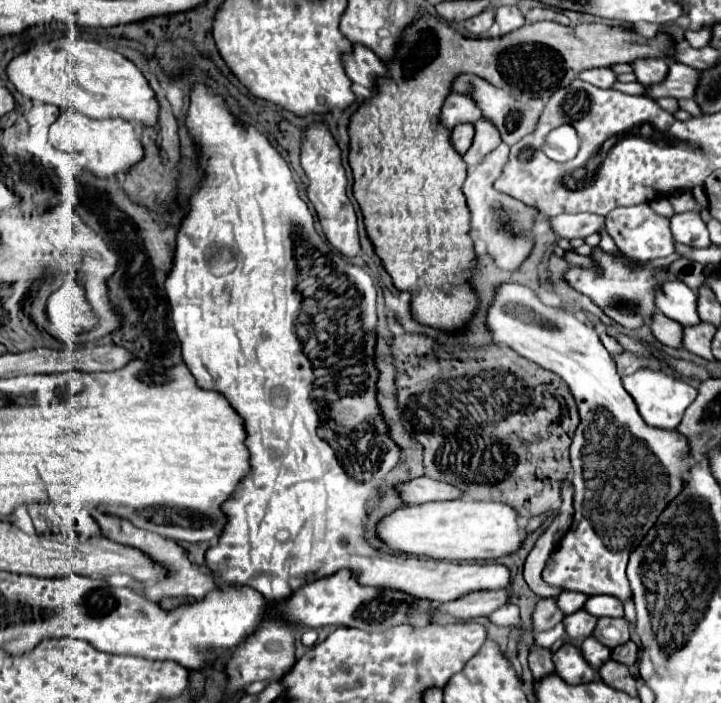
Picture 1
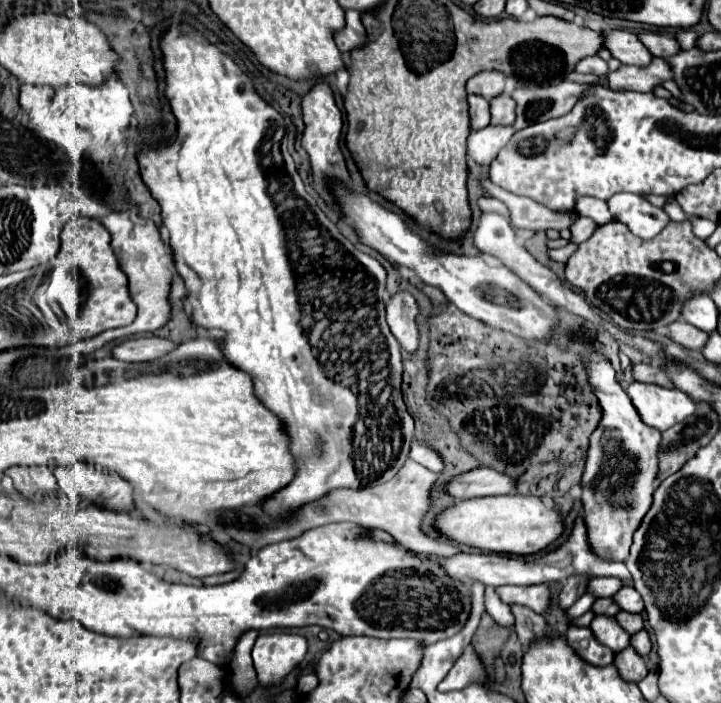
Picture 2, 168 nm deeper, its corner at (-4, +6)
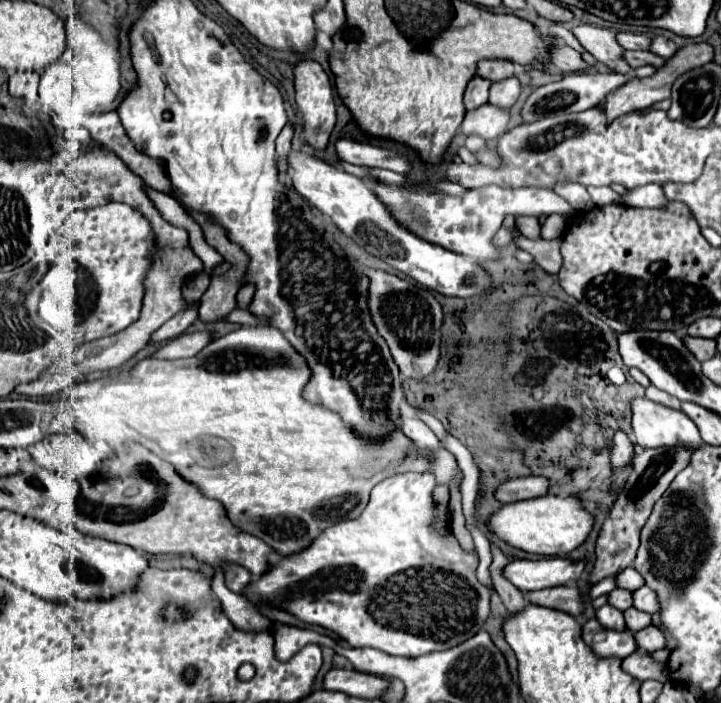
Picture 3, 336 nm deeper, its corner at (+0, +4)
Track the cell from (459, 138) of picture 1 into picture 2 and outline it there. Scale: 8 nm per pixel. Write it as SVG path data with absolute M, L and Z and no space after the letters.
M470 95L468 97L468 105L470 105L470 129L472 131L480 131L490 123L490 111L488 111L488 101L478 97L478 95Z

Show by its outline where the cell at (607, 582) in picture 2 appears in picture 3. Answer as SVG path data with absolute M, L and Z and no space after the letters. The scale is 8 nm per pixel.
M626 567L620 575L618 575L618 587L624 587L624 589L630 589L630 591L636 591L640 587L644 587L644 577L634 569L634 567Z

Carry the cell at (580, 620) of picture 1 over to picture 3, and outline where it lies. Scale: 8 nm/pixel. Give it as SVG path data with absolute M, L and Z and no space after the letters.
M614 589L610 593L610 597L608 597L608 603L618 607L618 609L622 609L622 611L626 611L632 605L632 591L628 591L628 589Z

